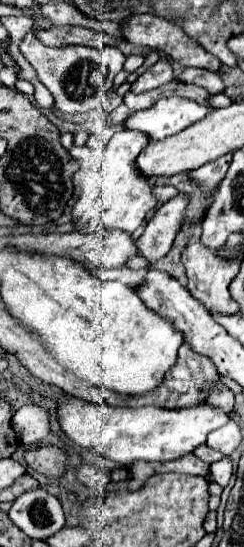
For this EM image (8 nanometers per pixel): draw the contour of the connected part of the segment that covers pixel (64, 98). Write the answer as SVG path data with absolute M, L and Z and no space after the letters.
M29 31L21 45L23 57L37 71L37 79L51 91L55 99L55 107L65 115L77 115L93 111L101 99L111 91L115 75L123 69L125 55L117 47L93 49L83 45L67 45L67 47L47 47L37 37L35 31Z

